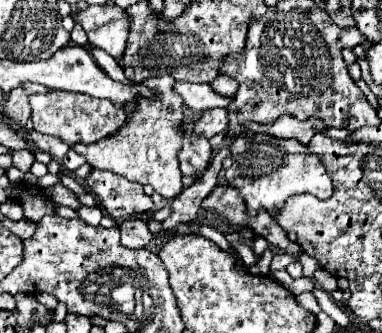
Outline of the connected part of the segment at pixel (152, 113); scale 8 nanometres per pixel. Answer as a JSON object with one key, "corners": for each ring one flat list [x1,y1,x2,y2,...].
{"corners":[[152,76,142,82,154,92,152,98,142,98,140,106,130,114,128,124,120,132,94,144,74,144,72,150,82,154,92,168,122,174,130,182,150,184,160,196,172,198,182,192,182,172,178,152,184,140,184,114,180,94,174,92,174,76]]}

